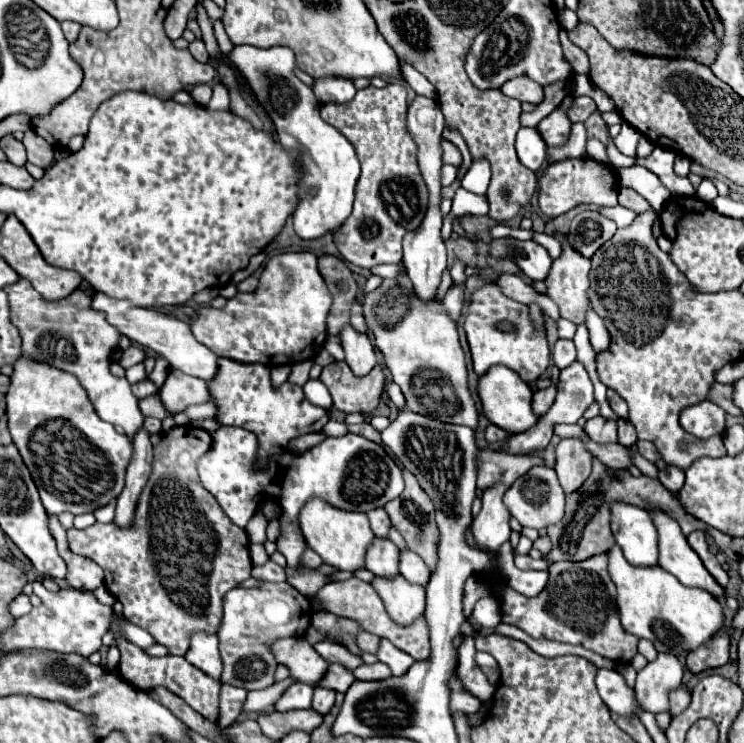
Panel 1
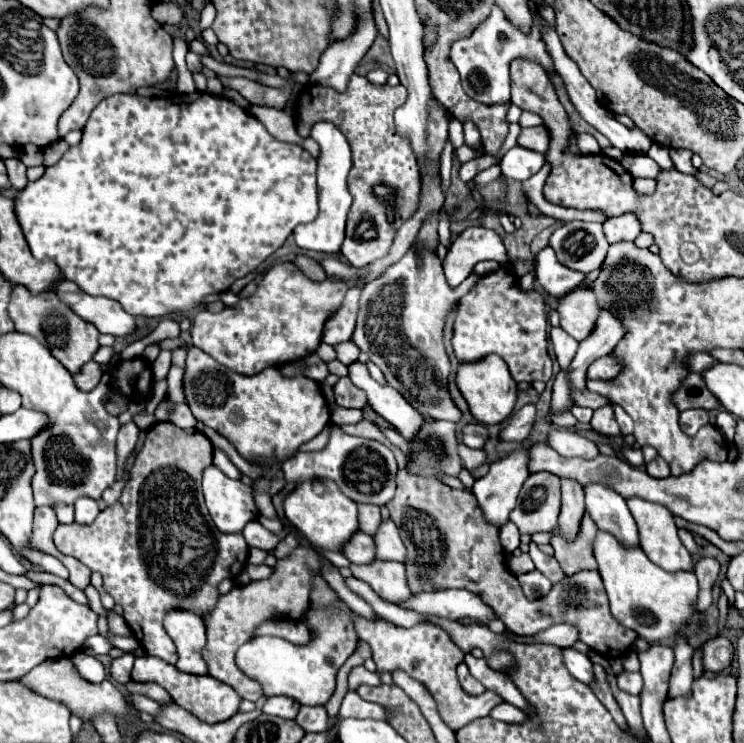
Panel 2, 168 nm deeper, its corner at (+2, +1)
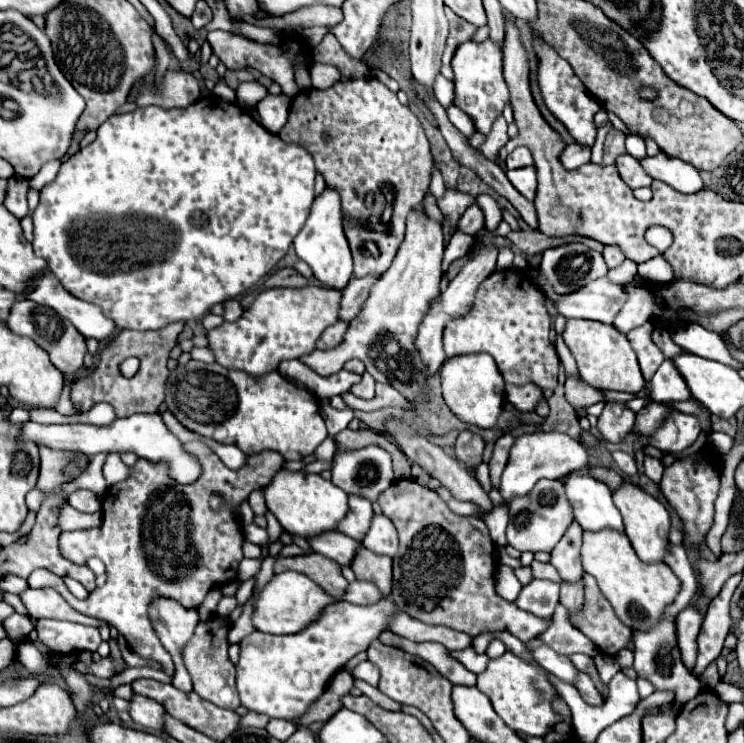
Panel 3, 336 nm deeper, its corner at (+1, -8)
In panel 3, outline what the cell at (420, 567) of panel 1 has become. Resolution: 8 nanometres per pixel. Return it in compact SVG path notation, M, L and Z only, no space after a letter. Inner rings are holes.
M375 515L373 517L373 525L371 525L369 533L365 535L365 539L361 543L369 551L373 551L377 555L395 557L397 555L397 547L399 547L397 529L385 515Z

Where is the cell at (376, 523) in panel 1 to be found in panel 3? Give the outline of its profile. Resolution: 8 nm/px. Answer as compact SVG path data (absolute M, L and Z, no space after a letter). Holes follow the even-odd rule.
M349 497L349 517L345 517L339 531L343 531L349 537L357 537L357 541L363 541L371 527L373 515L375 513L369 501L361 501L361 497Z

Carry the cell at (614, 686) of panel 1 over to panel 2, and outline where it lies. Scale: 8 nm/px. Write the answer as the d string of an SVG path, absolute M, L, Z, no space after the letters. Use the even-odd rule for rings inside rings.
M564 648L562 650L562 660L564 660L568 672L576 680L580 680L584 684L592 682L592 662L588 660L586 654L582 654L582 652L574 650L574 648Z

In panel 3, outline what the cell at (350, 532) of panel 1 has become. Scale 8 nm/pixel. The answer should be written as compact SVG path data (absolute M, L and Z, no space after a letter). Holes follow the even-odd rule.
M279 469L277 477L265 487L265 501L269 511L277 517L281 527L287 529L287 533L305 539L317 537L325 531L335 531L349 511L347 493L337 489L337 485L331 481L325 481L319 475L301 475L283 469Z

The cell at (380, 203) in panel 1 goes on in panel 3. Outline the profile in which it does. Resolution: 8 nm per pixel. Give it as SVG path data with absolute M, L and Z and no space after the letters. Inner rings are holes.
M341 79L325 91L307 89L295 95L289 109L289 121L279 131L279 137L285 143L295 143L307 149L313 155L315 167L319 173L323 173L327 185L339 191L345 237L355 263L353 275L365 277L375 271L387 271L403 241L409 211L421 207L429 189L429 169L433 161L429 141L415 113L407 105L401 105L397 93L387 89L377 79ZM323 133L329 135L329 141L323 141Z

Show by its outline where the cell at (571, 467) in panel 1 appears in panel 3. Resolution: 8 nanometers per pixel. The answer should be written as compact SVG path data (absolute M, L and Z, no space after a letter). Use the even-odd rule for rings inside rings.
M573 521L565 535L561 537L561 541L551 551L551 565L559 571L561 581L577 581L583 575L581 541L583 529L577 521Z

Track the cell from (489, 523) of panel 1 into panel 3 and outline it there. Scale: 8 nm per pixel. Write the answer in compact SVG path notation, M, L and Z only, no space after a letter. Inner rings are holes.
M539 431L539 433L527 433L517 437L511 453L509 453L509 461L507 467L501 475L499 481L499 493L503 497L505 503L509 503L515 497L523 497L527 495L535 483L543 477L547 479L561 479L563 475L567 475L569 471L581 469L589 463L589 453L587 449L573 437L565 435L565 433L547 433L547 431Z

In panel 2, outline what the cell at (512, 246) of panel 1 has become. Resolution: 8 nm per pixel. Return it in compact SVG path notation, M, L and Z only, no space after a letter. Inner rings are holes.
M544 248L536 256L536 278L538 278L540 286L550 296L556 296L556 298L562 298L564 294L572 292L572 288L578 288L578 286L592 288L592 280L588 280L588 276L582 272L562 266L556 260L552 248Z

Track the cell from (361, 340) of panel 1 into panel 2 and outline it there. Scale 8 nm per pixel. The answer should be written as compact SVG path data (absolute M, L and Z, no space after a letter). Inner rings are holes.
M354 362L348 366L350 370L350 380L352 384L356 384L360 390L366 392L368 398L368 406L382 416L388 424L392 424L406 440L412 440L420 428L422 428L422 414L416 412L406 400L404 396L394 390L392 386L382 386L376 380L372 380L372 376L368 374L366 364L362 362Z

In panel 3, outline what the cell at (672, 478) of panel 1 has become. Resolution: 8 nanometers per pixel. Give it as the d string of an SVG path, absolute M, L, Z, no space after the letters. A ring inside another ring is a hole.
M645 457L645 475L651 481L659 483L661 477L663 477L663 465L661 465L661 461L655 459L655 457Z

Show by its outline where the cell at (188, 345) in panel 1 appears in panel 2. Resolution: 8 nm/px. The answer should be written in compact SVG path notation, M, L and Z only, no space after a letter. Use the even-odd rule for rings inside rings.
M66 278L56 282L54 292L64 304L72 308L72 312L76 312L82 320L94 324L100 334L128 336L136 328L134 316L126 314L118 302L102 296L90 296Z

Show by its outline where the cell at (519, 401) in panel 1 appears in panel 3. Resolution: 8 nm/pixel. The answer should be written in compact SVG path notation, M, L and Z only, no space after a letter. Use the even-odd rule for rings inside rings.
M481 353L447 359L441 371L441 385L445 403L461 421L477 425L481 429L493 429L497 425L505 403L505 381L497 371L497 363L493 361L493 357Z

